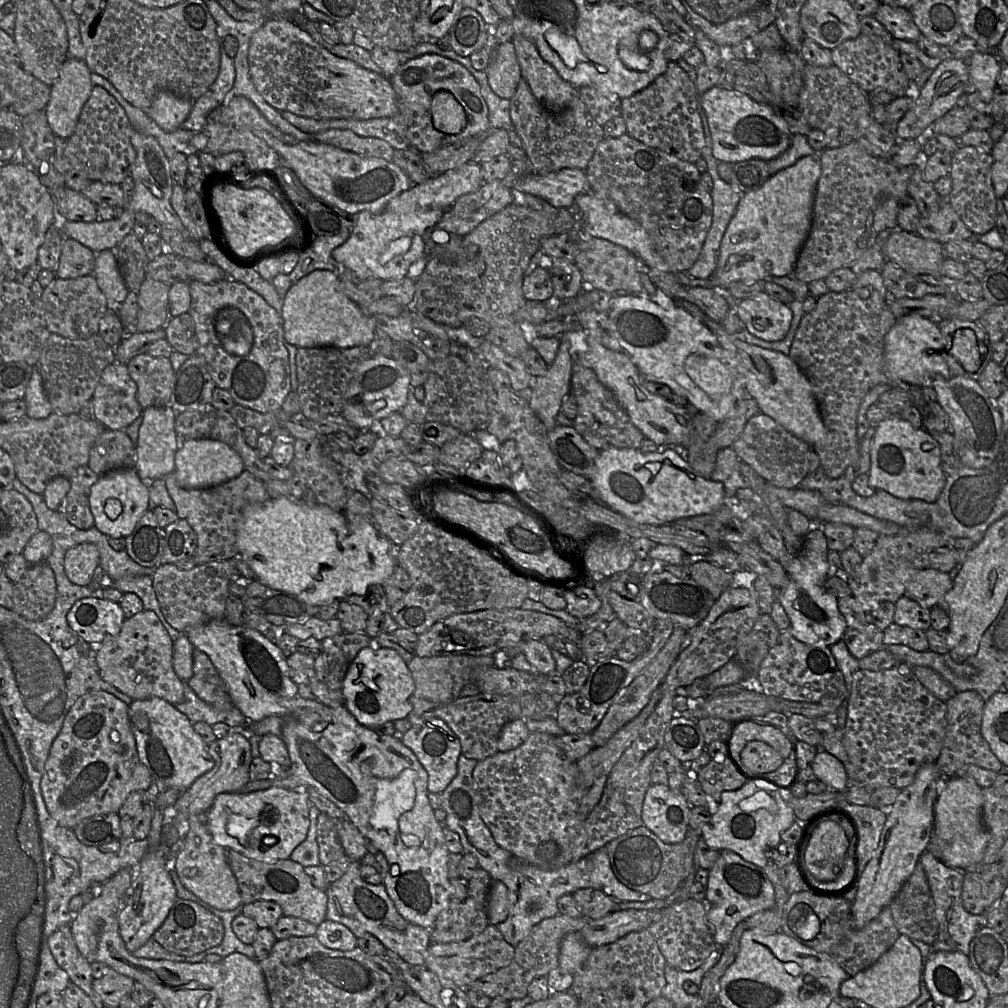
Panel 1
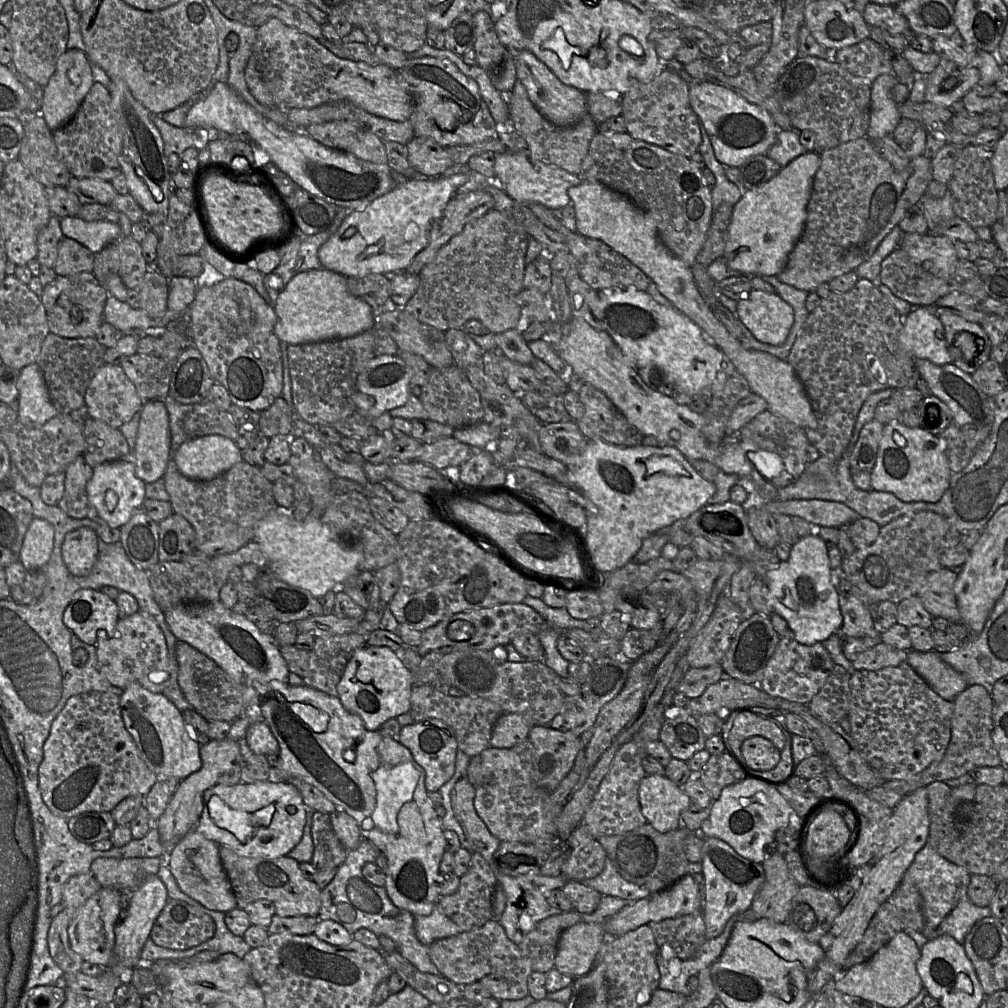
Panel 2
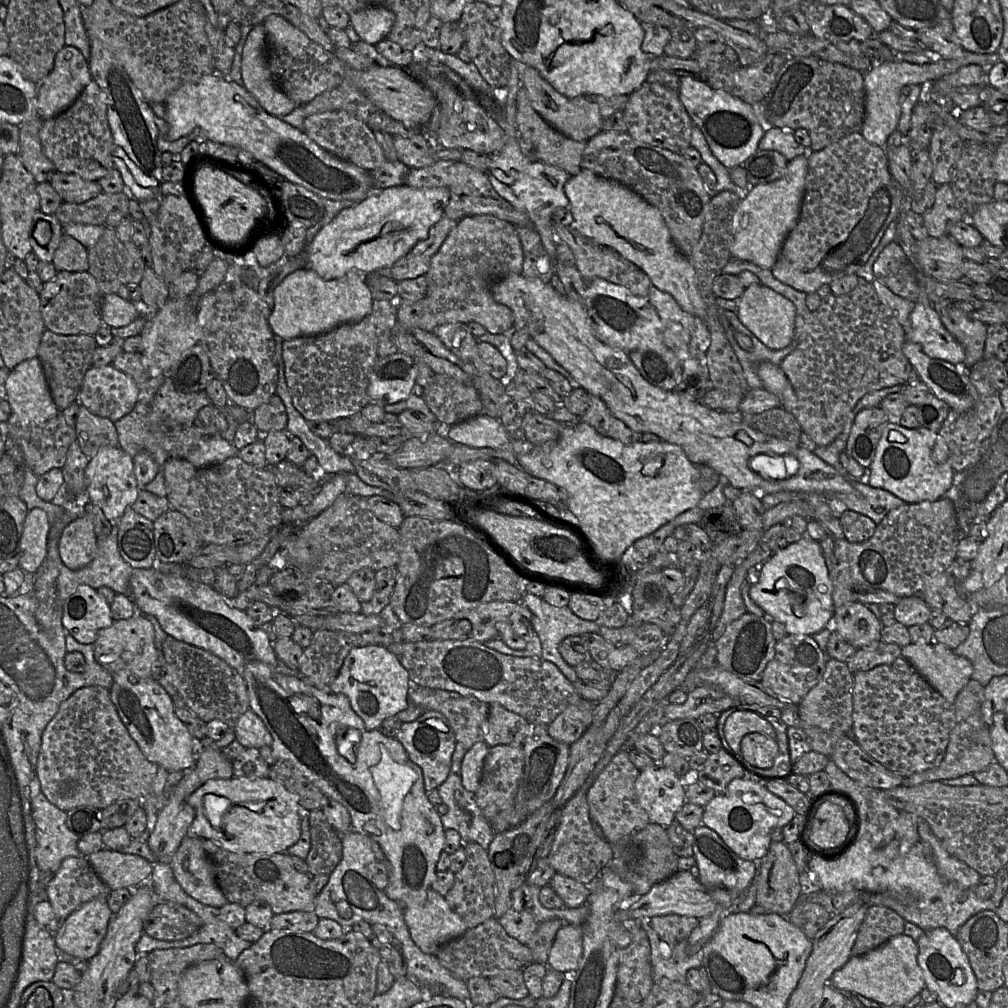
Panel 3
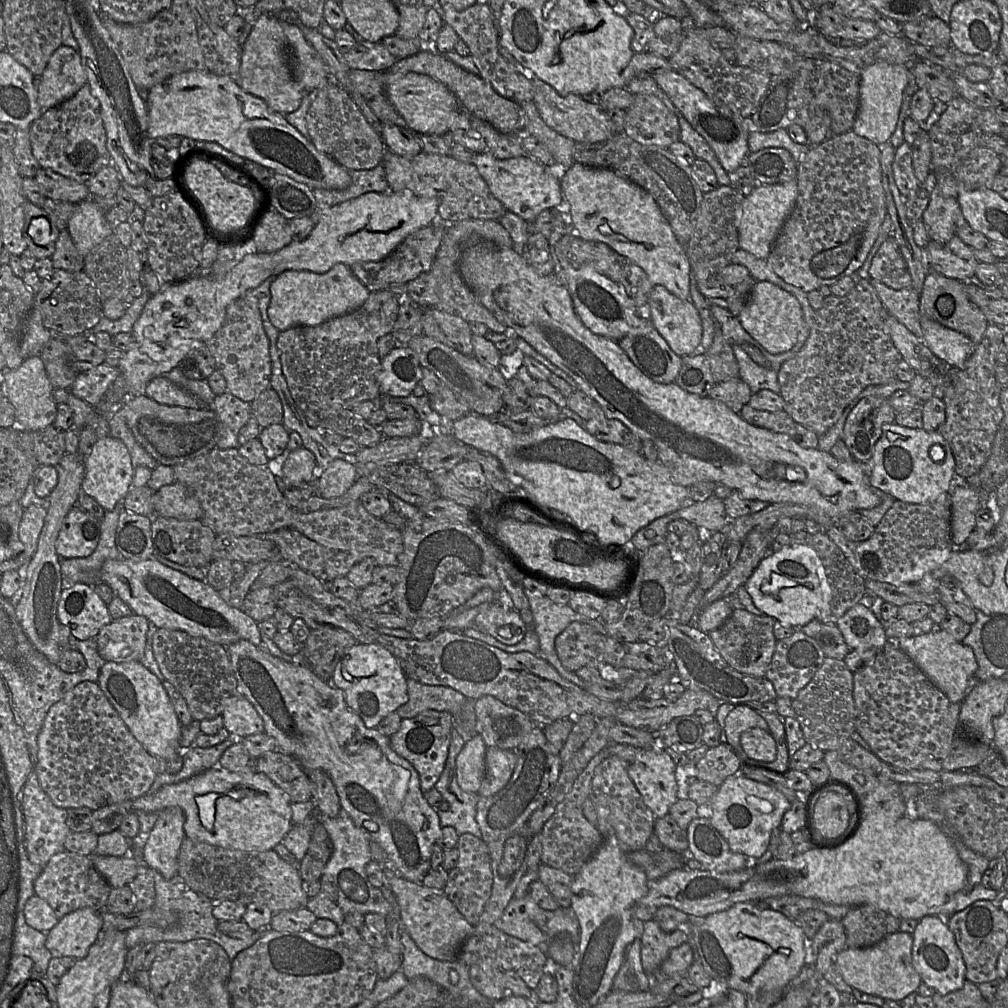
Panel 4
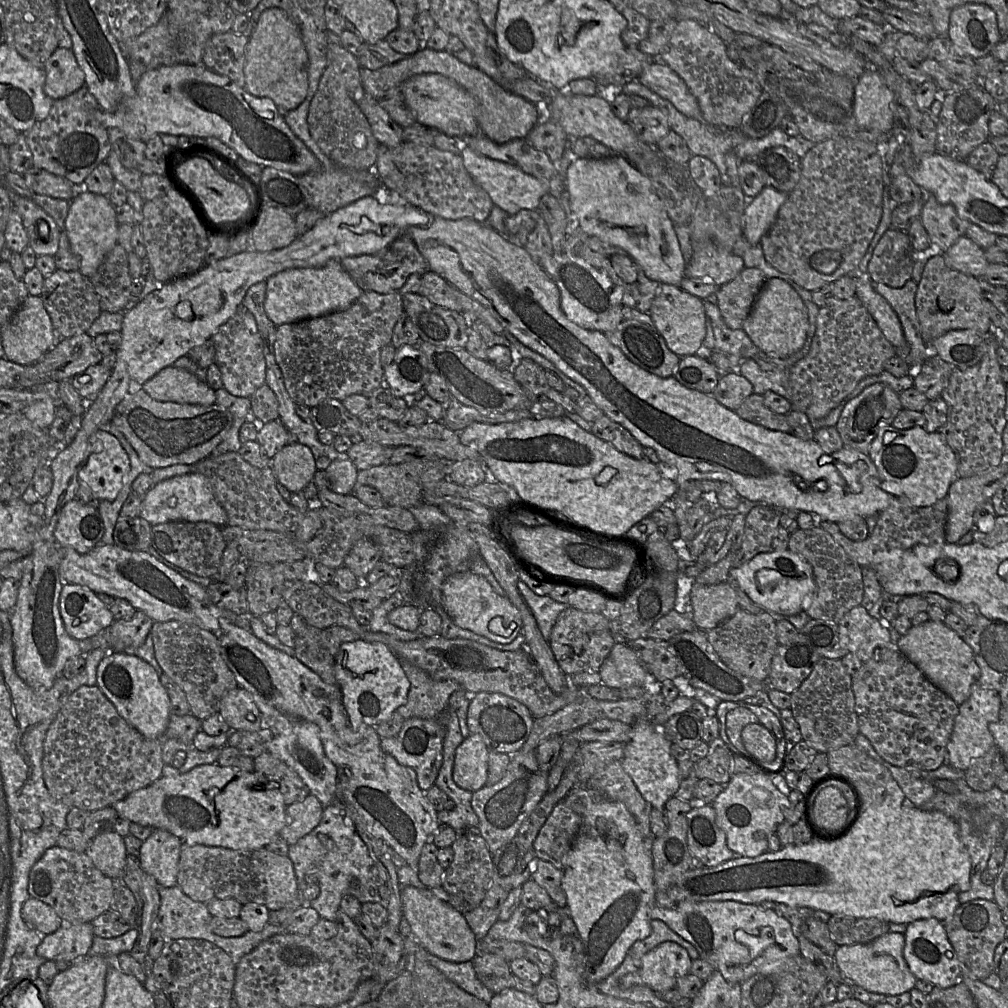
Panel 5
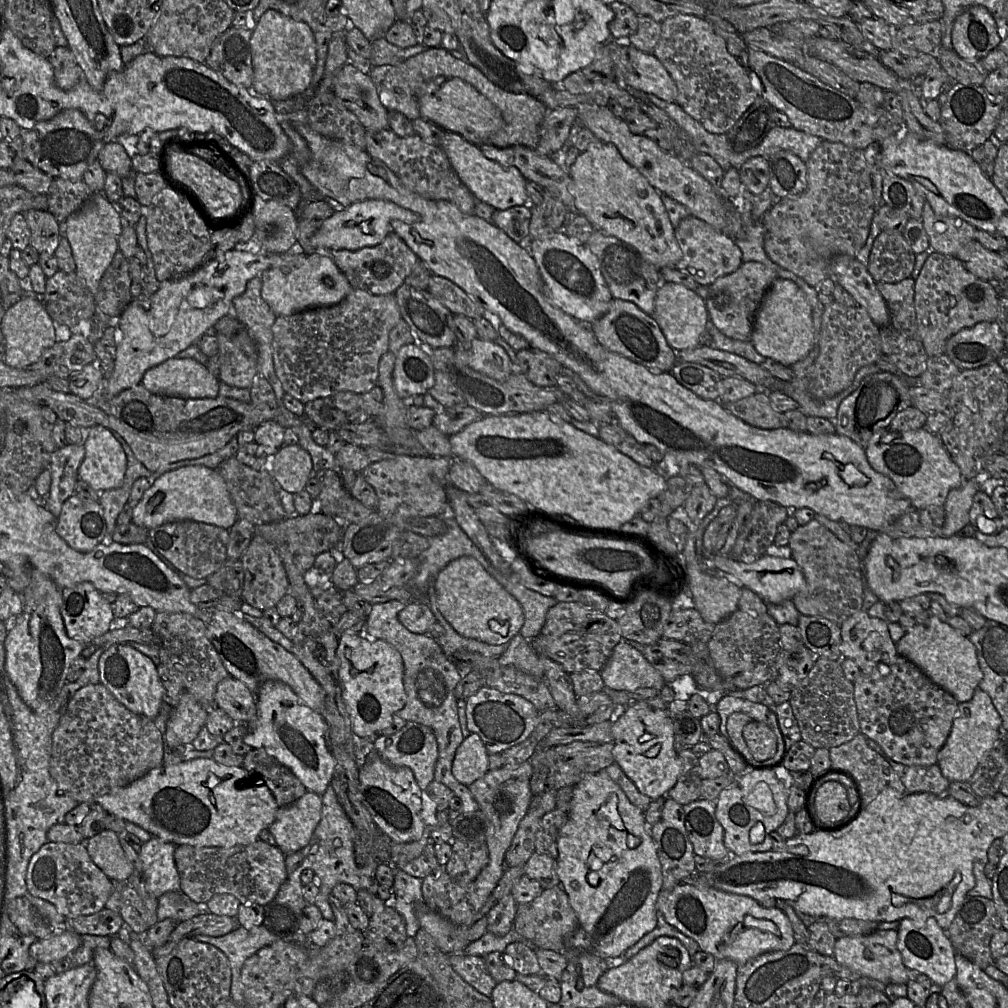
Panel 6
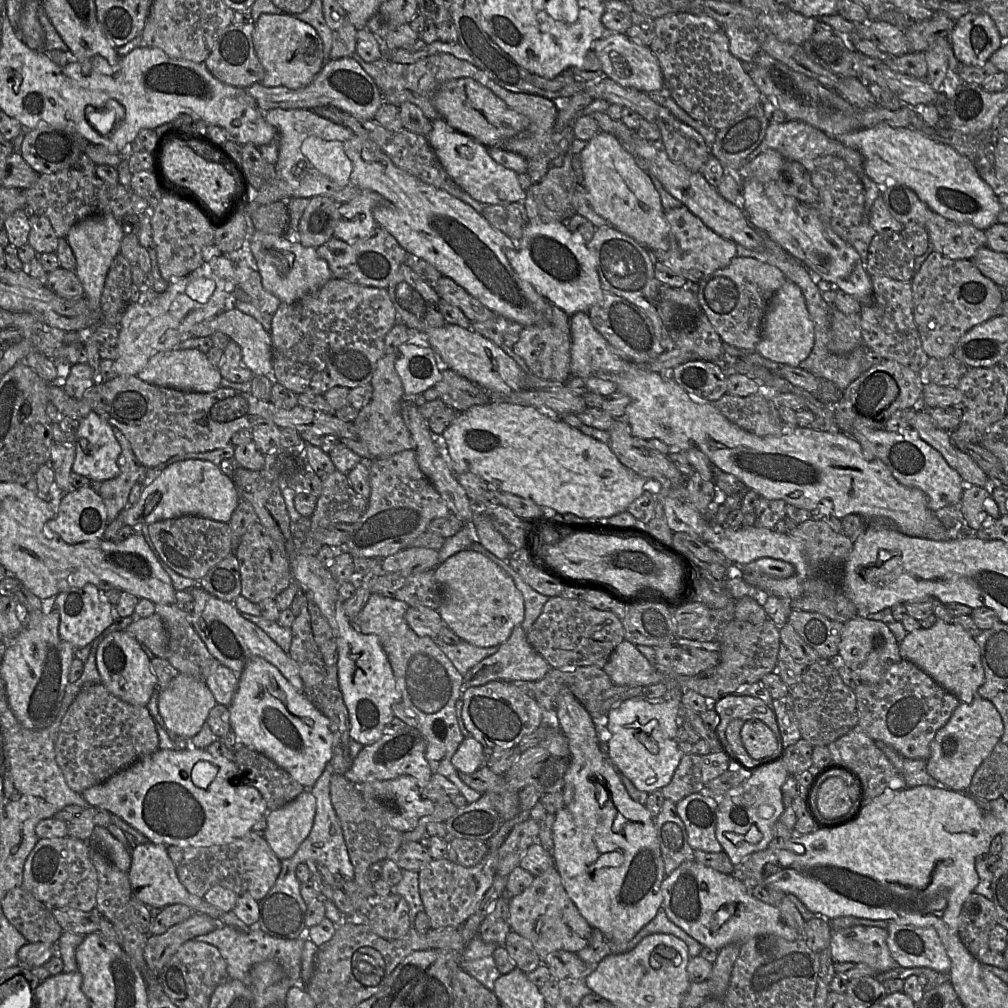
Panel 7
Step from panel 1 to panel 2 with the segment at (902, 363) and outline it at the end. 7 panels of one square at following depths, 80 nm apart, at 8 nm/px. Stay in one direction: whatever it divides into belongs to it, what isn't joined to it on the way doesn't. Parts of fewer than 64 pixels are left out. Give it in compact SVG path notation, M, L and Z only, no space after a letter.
M914 306L903 319L899 343L914 359L927 359L937 365L953 362L944 327L932 307Z

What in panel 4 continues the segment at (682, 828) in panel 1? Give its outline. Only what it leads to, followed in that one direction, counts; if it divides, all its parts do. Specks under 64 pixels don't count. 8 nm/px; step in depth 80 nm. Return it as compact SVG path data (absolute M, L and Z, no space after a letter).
M659 745L640 750L636 760L630 763L628 774L645 805L655 818L661 818L678 800L676 764Z

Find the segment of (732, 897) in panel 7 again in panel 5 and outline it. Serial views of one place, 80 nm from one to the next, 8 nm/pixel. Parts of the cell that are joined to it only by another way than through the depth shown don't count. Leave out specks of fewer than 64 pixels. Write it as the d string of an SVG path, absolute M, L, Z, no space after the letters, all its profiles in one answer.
M734 900L682 901L673 908L654 905L650 911L650 918L662 920L679 936L693 944L700 957L709 962L727 981L732 983L741 984L756 974L772 973L788 959L800 954L798 937L793 933L790 922L775 910L756 904Z

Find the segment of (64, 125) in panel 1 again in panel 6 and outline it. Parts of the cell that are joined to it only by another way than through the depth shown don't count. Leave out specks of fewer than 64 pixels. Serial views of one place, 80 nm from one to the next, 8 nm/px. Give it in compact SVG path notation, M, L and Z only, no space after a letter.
M56 46L47 59L54 71L55 84L62 90L73 88L85 77L69 47Z

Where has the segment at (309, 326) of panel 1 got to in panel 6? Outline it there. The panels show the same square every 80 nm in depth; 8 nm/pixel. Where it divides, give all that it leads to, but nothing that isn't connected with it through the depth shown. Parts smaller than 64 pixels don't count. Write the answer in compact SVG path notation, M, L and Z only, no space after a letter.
M300 250L282 254L282 261L261 274L262 297L276 316L289 316L304 310L340 303L353 289L328 253Z

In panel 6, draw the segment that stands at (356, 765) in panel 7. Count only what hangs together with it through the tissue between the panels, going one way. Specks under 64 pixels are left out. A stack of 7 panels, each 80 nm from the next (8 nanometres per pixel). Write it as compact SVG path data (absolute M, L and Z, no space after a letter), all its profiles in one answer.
M406 722L405 726L391 735L377 735L372 749L383 760L393 766L409 767L421 790L425 791L434 780L435 765L438 758L438 744L434 732L428 726L415 722Z

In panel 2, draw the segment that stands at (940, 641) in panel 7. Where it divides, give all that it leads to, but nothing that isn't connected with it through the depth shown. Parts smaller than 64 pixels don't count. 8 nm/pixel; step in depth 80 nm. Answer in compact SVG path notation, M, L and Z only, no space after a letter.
M935 650L907 651L907 662L943 699L954 701L967 688L964 676L946 664Z

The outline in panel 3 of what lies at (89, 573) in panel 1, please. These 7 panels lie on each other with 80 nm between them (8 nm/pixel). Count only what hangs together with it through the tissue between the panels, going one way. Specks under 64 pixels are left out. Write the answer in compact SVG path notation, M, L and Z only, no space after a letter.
M84 514L64 527L58 543L59 555L69 569L78 570L92 562L98 545L94 524Z

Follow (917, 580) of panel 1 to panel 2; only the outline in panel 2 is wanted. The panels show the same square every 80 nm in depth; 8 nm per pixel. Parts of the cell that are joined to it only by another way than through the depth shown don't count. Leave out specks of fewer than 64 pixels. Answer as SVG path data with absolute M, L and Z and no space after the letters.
M949 568L932 571L922 580L917 593L924 608L932 616L946 618L951 623L961 622L954 593L957 575L957 571Z

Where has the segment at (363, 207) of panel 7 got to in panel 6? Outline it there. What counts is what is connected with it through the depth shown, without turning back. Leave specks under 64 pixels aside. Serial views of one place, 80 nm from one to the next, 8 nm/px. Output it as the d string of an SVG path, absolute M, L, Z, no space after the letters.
M366 199L355 202L347 207L338 207L334 213L322 224L313 235L308 248L300 248L296 245L292 250L300 250L305 253L321 251L328 253L332 250L355 251L380 244L385 237L392 232L391 222L399 220L405 223L415 223L419 216L390 201Z

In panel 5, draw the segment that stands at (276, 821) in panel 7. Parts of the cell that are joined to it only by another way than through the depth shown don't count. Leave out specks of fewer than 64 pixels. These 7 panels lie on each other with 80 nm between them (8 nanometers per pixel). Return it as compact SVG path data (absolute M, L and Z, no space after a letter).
M312 794L307 795L302 801L286 806L287 822L279 836L288 845L295 844L319 824L323 809L321 802Z

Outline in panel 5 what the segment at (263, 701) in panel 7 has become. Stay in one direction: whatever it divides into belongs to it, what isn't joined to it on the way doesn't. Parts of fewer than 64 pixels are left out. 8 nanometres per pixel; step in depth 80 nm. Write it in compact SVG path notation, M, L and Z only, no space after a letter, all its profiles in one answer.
M293 720L288 727L273 737L267 752L285 762L323 805L329 805L336 798L337 767L326 756L320 738L319 727L309 721Z

